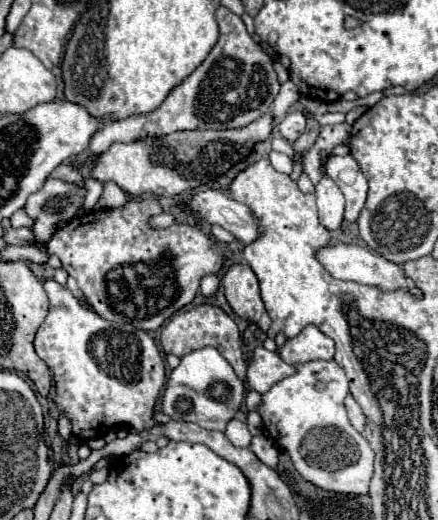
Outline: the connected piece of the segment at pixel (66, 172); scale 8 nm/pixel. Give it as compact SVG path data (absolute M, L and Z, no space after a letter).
M61 164L51 173L51 178L62 179L66 182L76 185L83 184L82 175L75 170L70 164Z

